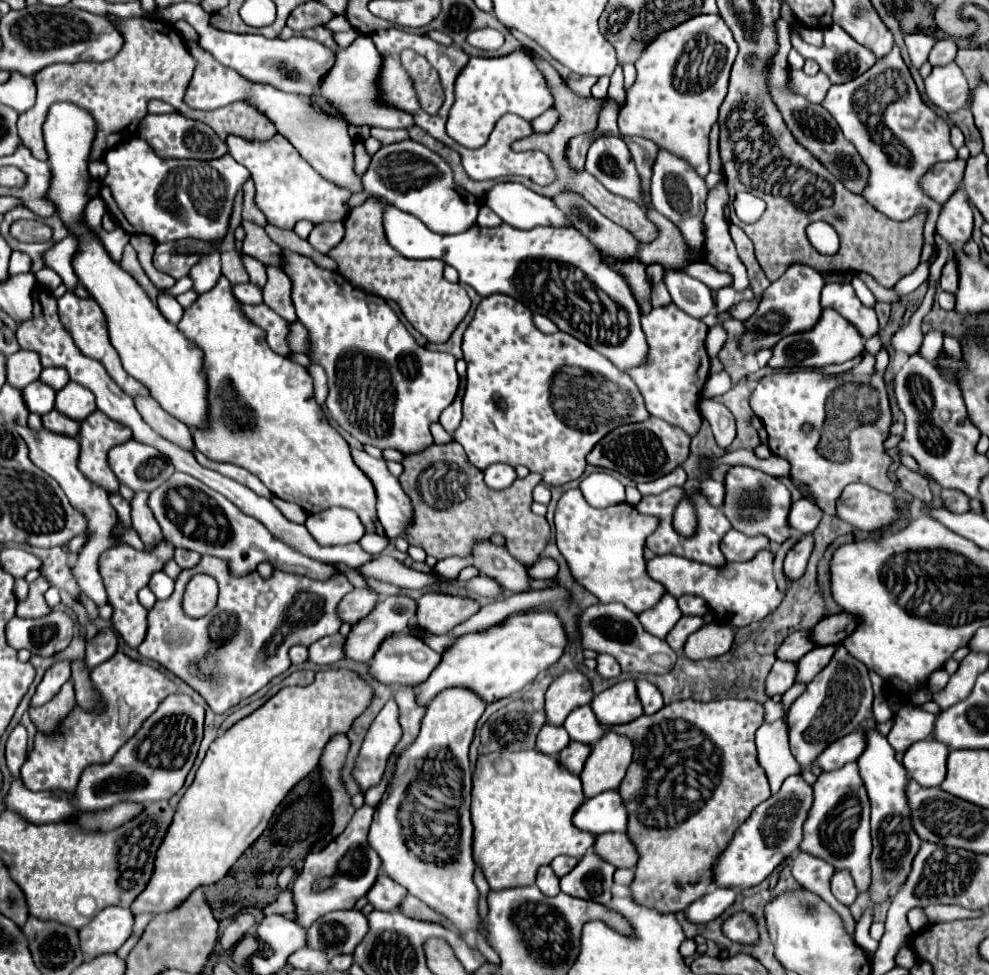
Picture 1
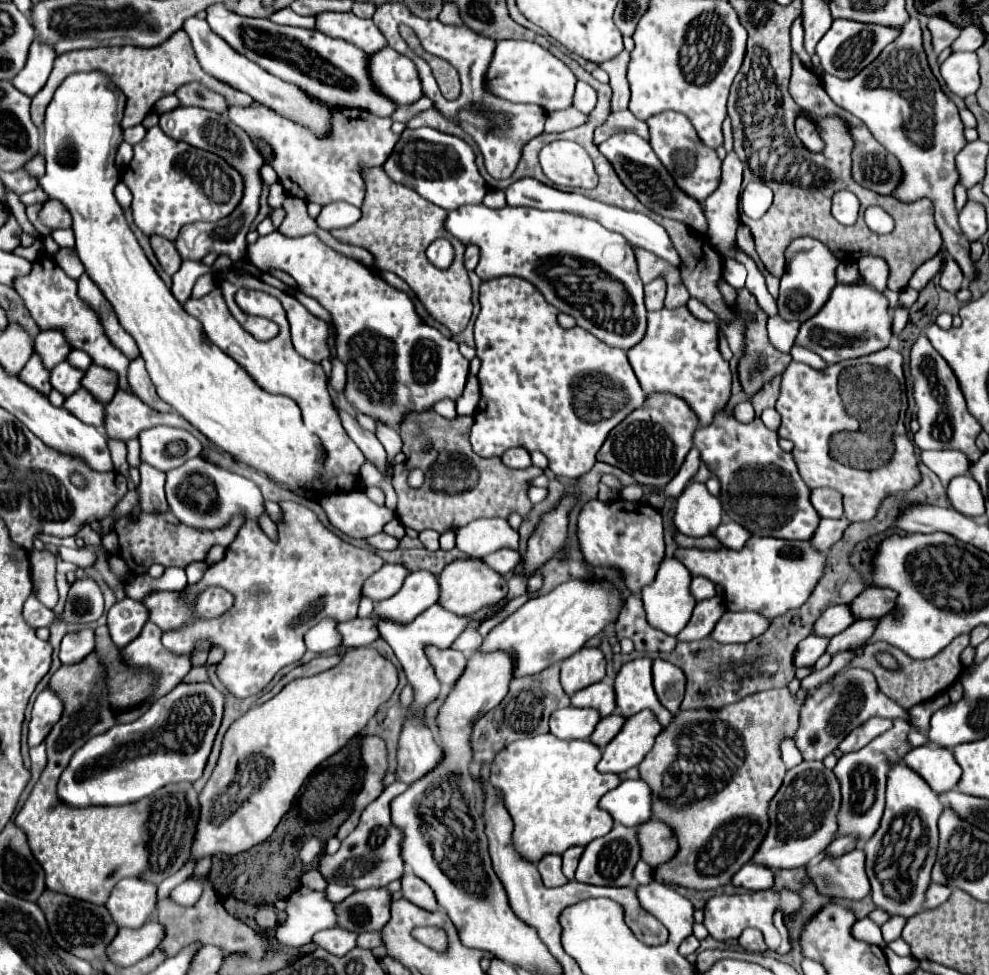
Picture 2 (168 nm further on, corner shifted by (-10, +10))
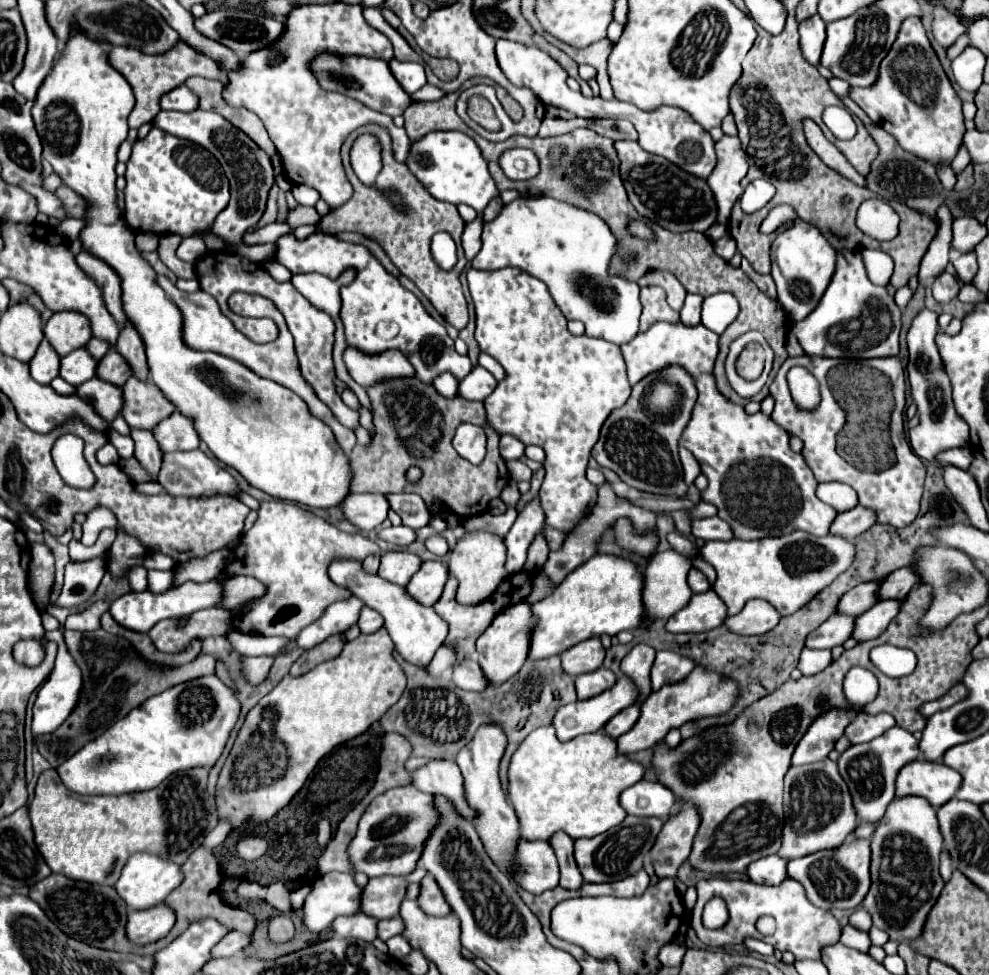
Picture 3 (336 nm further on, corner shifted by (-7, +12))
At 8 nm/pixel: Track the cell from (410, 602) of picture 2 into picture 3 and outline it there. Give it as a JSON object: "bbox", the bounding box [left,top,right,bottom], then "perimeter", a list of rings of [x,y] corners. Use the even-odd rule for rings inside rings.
{"bbox":[406,560,450,606],"perimeter":[[[440,560],[424,562],[422,568],[412,576],[406,590],[424,606],[432,606],[440,598],[444,584],[448,580],[448,574],[450,572],[444,562],[440,562]]]}

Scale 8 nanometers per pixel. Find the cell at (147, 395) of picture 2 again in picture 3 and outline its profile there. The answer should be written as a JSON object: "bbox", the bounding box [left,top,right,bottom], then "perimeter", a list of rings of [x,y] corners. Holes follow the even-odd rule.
{"bbox":[116,320,148,380],"perimeter":[[[128,320],[124,322],[124,328],[120,330],[116,350],[128,360],[136,378],[140,378],[140,380],[148,378],[148,366],[144,360],[144,342],[140,340],[140,336],[136,336],[136,328],[132,328],[132,324],[128,324]]]}

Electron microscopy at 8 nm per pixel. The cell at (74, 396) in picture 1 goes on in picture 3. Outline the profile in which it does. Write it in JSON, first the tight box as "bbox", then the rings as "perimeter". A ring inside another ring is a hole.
{"bbox":[98,350,132,386],"perimeter":[[[110,350],[108,356],[104,356],[98,364],[98,378],[110,382],[110,384],[118,384],[124,386],[126,380],[132,376],[132,368],[128,368],[128,362],[120,356],[120,352]]]}

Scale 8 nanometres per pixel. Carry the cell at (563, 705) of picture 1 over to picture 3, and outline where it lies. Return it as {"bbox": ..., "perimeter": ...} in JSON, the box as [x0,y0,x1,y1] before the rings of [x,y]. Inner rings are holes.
{"bbox":[560,638,604,676],"perimeter":[[[588,638],[588,640],[568,648],[566,652],[562,652],[560,658],[562,658],[562,668],[570,676],[594,672],[604,662],[604,646],[602,646],[600,638]]]}

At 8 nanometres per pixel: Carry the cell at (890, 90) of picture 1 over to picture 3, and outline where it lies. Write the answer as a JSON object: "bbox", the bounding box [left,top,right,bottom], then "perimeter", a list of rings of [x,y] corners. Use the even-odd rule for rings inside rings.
{"bbox":[850,18,966,166],"perimeter":[[[906,18],[902,22],[894,46],[890,48],[888,56],[880,64],[878,82],[872,88],[854,88],[850,92],[850,98],[858,102],[858,106],[874,120],[874,124],[890,132],[904,150],[932,162],[934,166],[938,166],[944,160],[952,160],[962,144],[962,136],[966,132],[964,118],[962,118],[962,100],[954,92],[934,48],[930,46],[930,40],[924,32],[920,18]]]}

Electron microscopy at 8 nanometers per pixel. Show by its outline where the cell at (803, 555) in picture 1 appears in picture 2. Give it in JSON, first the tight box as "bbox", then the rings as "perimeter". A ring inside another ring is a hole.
{"bbox":[809,518,849,552],"perimeter":[[[839,518],[839,520],[821,520],[819,528],[815,530],[813,538],[809,540],[811,546],[815,546],[819,552],[827,552],[841,536],[843,530],[847,528],[849,520],[847,518]]]}

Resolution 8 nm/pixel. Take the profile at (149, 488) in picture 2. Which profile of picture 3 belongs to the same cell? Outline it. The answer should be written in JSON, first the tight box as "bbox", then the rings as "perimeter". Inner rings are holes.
{"bbox":[130,428,162,476],"perimeter":[[[130,428],[130,438],[136,442],[134,456],[150,472],[150,476],[158,476],[162,464],[162,452],[160,452],[160,444],[156,444],[156,438],[152,436],[152,430]]]}

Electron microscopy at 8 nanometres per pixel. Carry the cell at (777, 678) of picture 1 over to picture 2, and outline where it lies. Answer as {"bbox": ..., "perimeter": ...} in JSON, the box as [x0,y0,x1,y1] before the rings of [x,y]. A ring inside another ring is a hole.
{"bbox":[795,636,829,668],"perimeter":[[[807,636],[803,642],[799,642],[797,650],[795,650],[795,668],[811,668],[817,658],[821,654],[825,654],[829,638],[821,638],[821,636]]]}

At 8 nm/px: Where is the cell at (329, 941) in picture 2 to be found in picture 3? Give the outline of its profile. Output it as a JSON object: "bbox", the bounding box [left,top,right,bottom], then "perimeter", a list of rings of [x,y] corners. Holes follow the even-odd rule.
{"bbox":[332,912,378,942],"perimeter":[[[358,912],[358,914],[352,914],[352,916],[336,918],[334,924],[332,924],[332,930],[340,938],[354,936],[354,938],[362,938],[362,940],[372,942],[376,938],[376,924],[378,924],[378,920],[374,916]]]}

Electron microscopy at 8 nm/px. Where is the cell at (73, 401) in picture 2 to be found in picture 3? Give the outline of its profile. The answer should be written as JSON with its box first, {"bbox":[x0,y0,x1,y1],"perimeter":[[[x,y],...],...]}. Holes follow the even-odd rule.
{"bbox":[78,378,124,422],"perimeter":[[[92,378],[86,384],[80,384],[78,394],[82,398],[92,400],[96,410],[100,412],[100,416],[106,418],[108,422],[112,422],[114,416],[118,416],[120,408],[124,406],[122,388],[114,386],[114,384],[106,382],[106,380],[100,380],[100,378]]]}

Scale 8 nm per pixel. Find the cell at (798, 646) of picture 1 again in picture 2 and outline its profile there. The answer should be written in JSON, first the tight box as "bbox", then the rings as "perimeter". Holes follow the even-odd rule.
{"bbox":[813,606,855,638],"perimeter":[[[831,606],[827,608],[815,622],[813,626],[813,632],[823,636],[823,638],[833,638],[835,634],[843,632],[843,628],[851,626],[855,622],[849,606]]]}

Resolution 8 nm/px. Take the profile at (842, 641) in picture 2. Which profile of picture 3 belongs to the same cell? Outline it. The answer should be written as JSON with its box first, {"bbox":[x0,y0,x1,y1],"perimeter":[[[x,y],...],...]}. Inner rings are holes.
{"bbox":[852,600,900,642],"perimeter":[[[878,600],[868,612],[856,618],[856,628],[852,638],[864,642],[880,636],[884,628],[888,628],[892,618],[896,618],[896,612],[900,612],[900,600]]]}

